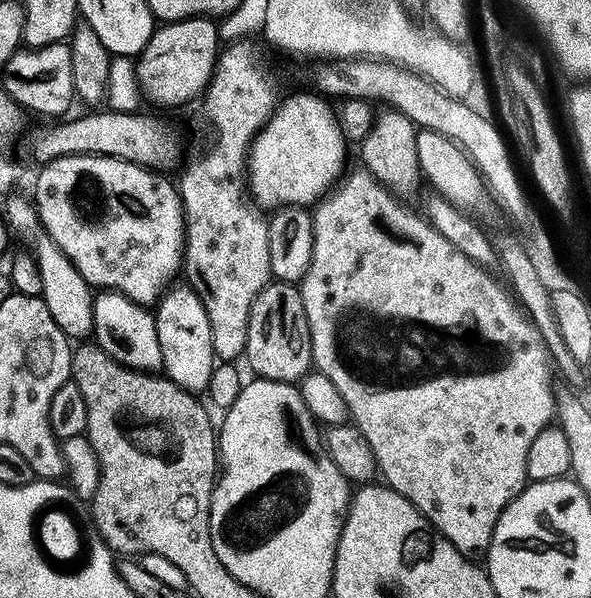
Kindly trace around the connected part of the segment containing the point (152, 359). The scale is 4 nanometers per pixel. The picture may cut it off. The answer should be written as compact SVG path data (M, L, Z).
M109 289L95 294L93 338L100 349L111 358L140 372L155 372L162 366L160 343L155 314L143 305L136 304L126 295Z

